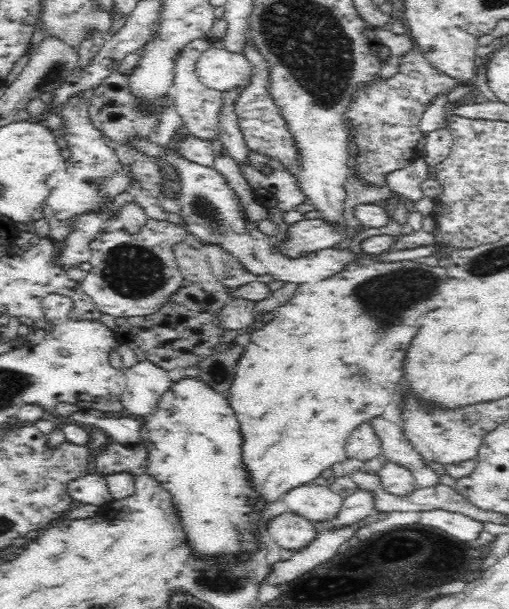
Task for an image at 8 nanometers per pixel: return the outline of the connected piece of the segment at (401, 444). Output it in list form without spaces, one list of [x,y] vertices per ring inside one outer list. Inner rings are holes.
[[[381,415],[370,417],[366,422],[374,428],[381,441],[382,457],[390,458],[390,460],[406,466],[417,485],[421,487],[439,483],[439,475],[425,463],[425,460],[401,436],[398,423],[391,424],[386,417],[381,417]]]

